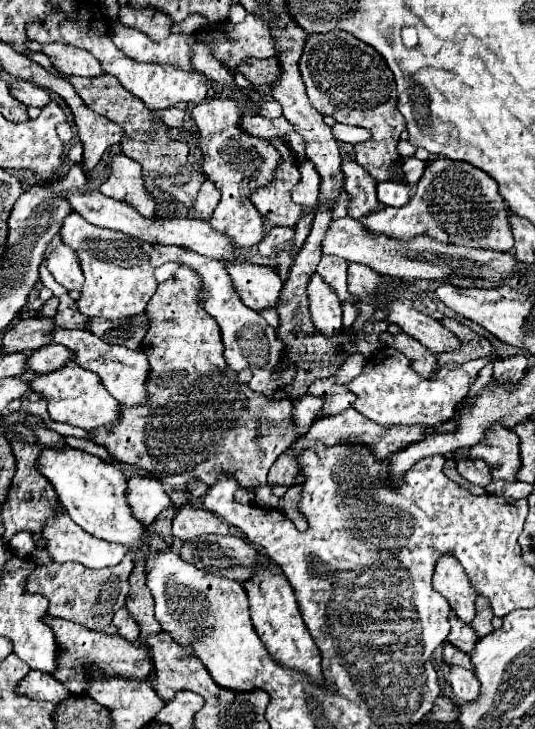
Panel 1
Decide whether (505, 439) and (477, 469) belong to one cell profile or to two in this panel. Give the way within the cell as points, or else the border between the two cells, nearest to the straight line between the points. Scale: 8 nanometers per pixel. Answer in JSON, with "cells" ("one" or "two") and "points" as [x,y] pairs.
{"cells":"two","points":[[470,447],[469,455],[473,459],[481,458],[483,461],[486,461],[488,463],[488,466],[490,466],[490,472],[493,479]]}

